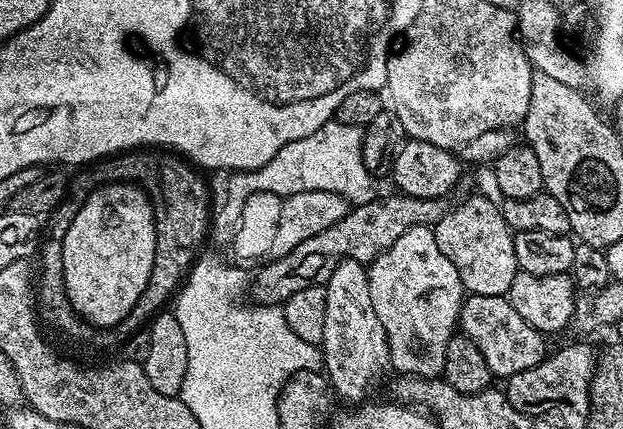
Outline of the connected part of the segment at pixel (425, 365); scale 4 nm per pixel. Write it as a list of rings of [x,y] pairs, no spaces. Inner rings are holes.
[[[414,227],[385,253],[381,253],[367,267],[369,277],[369,297],[373,300],[373,309],[385,329],[385,337],[391,346],[391,367],[399,370],[398,374],[413,379],[437,379],[445,369],[445,349],[452,335],[456,334],[459,323],[459,310],[463,307],[465,292],[463,282],[449,257],[441,253],[437,237],[431,227]]]

